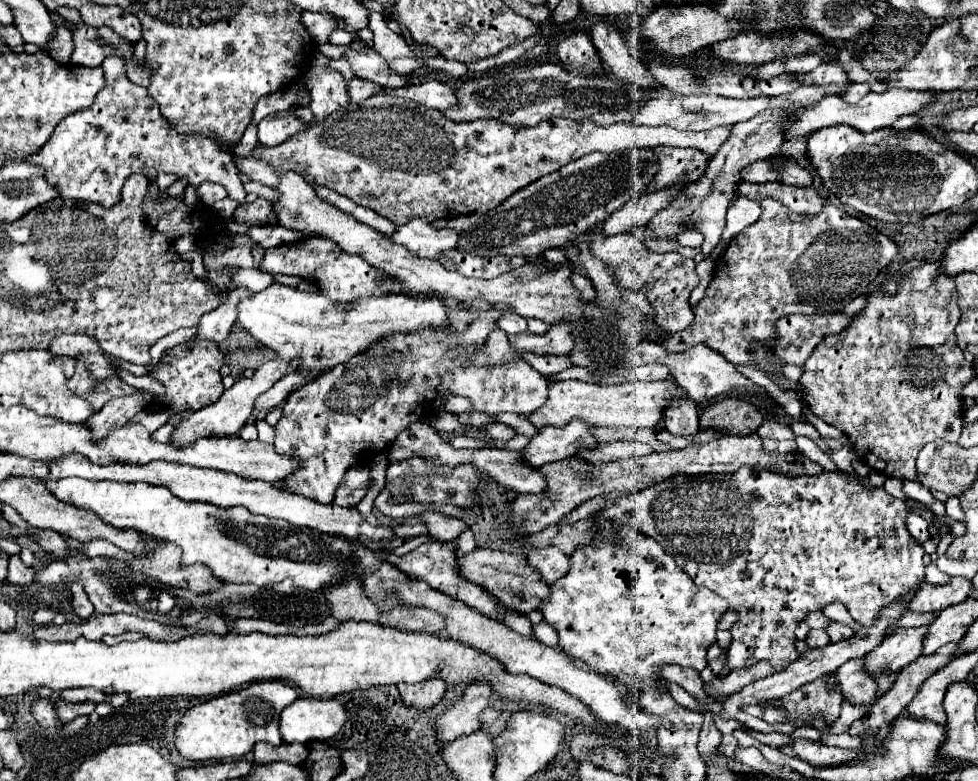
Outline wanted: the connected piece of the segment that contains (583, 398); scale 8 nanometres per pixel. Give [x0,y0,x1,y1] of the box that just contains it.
[527,381,683,429]

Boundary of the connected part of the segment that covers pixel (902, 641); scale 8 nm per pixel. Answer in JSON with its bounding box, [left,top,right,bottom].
[863,627,927,701]

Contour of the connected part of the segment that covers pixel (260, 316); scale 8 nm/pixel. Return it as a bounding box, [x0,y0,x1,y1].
[239,283,449,371]

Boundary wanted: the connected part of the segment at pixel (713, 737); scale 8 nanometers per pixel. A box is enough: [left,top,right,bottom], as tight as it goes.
[697,712,721,763]

